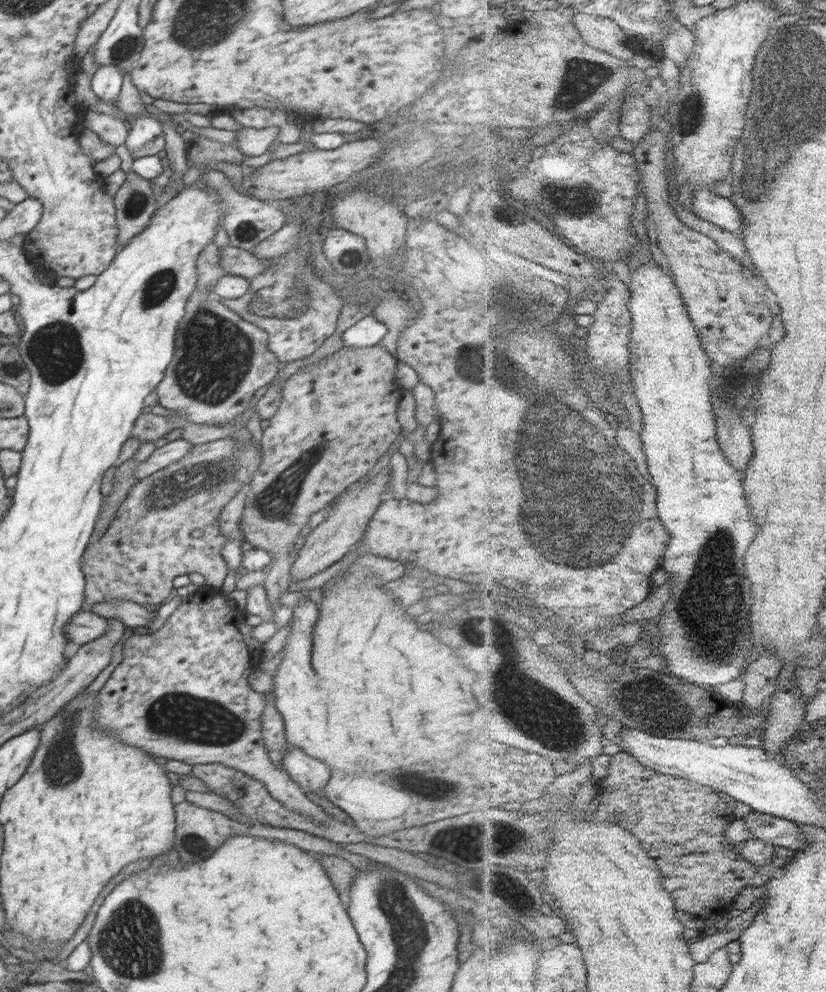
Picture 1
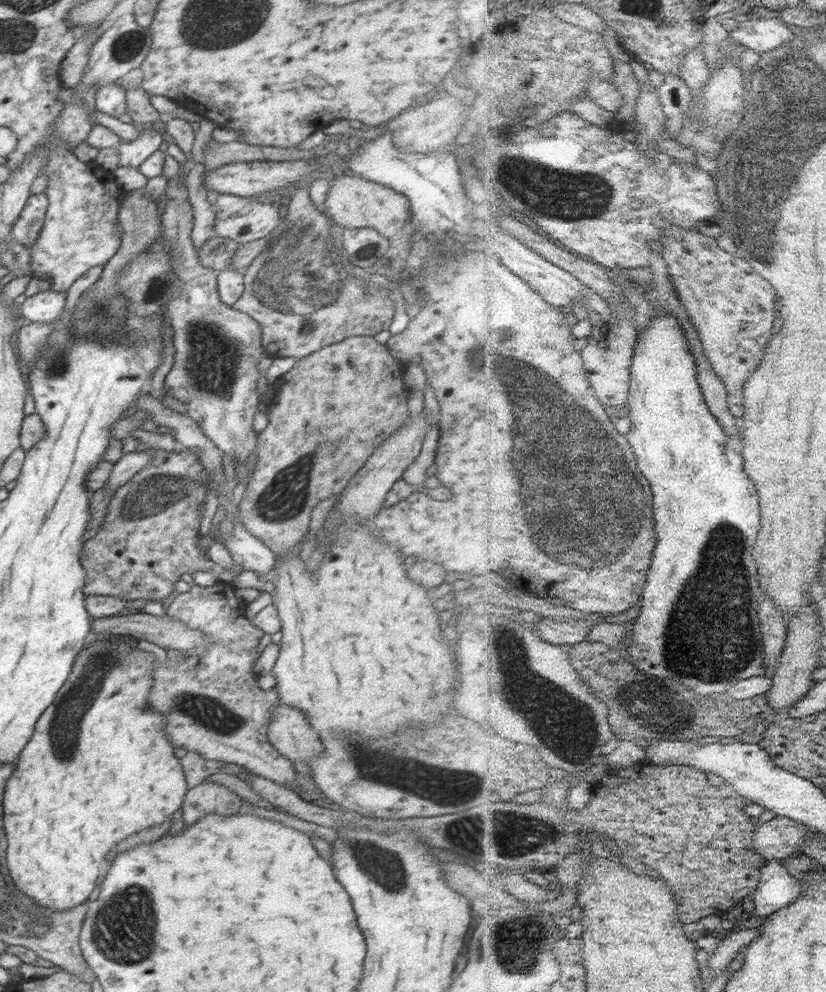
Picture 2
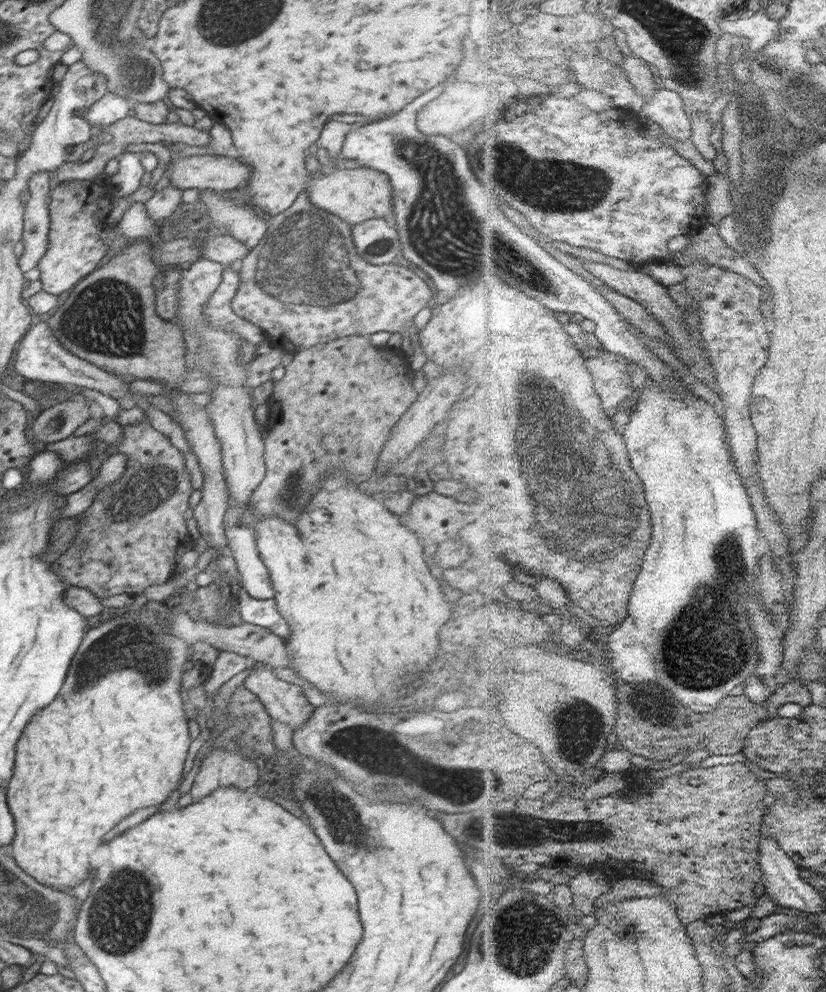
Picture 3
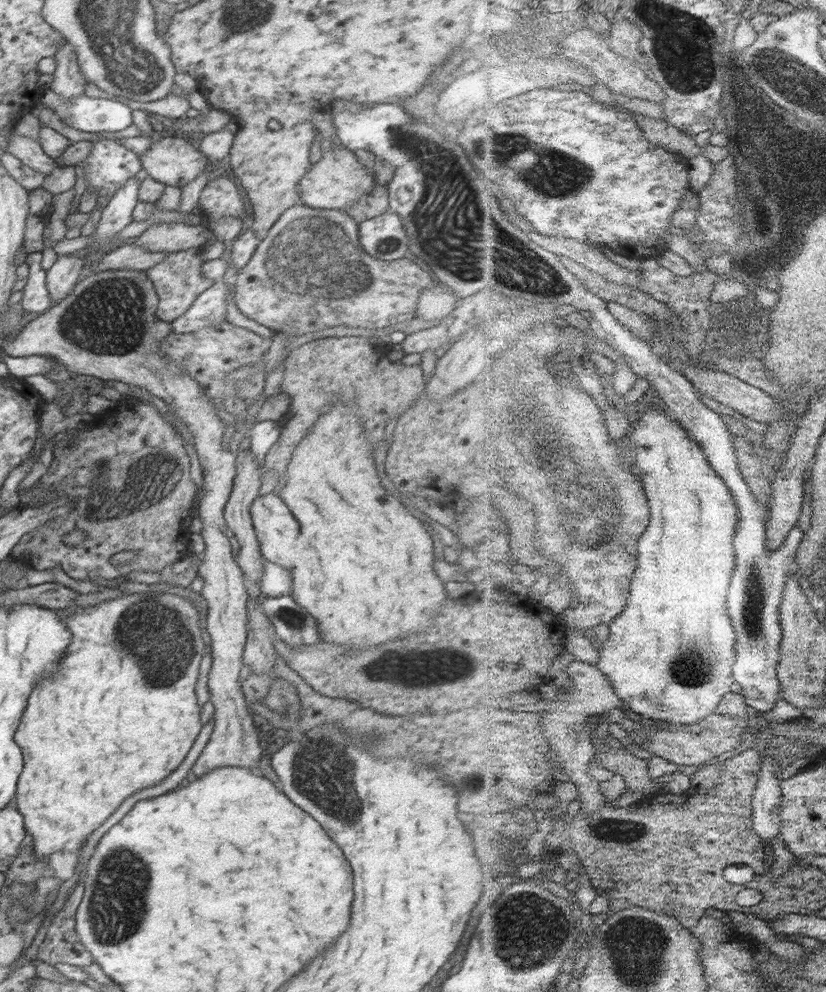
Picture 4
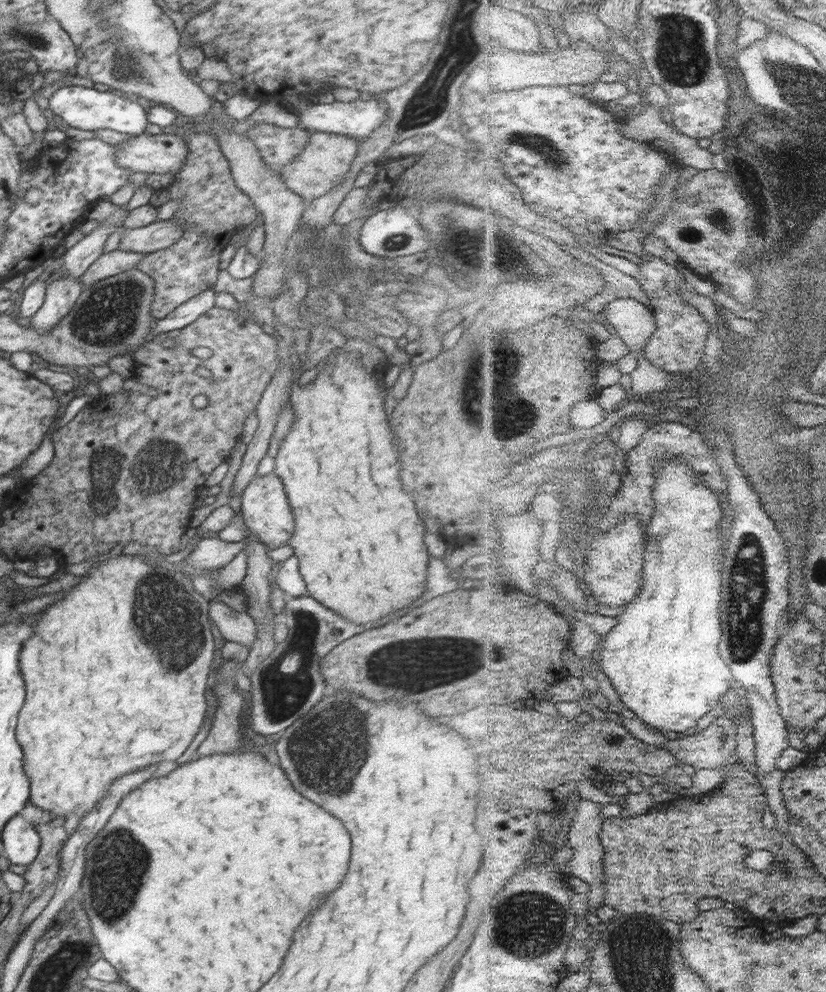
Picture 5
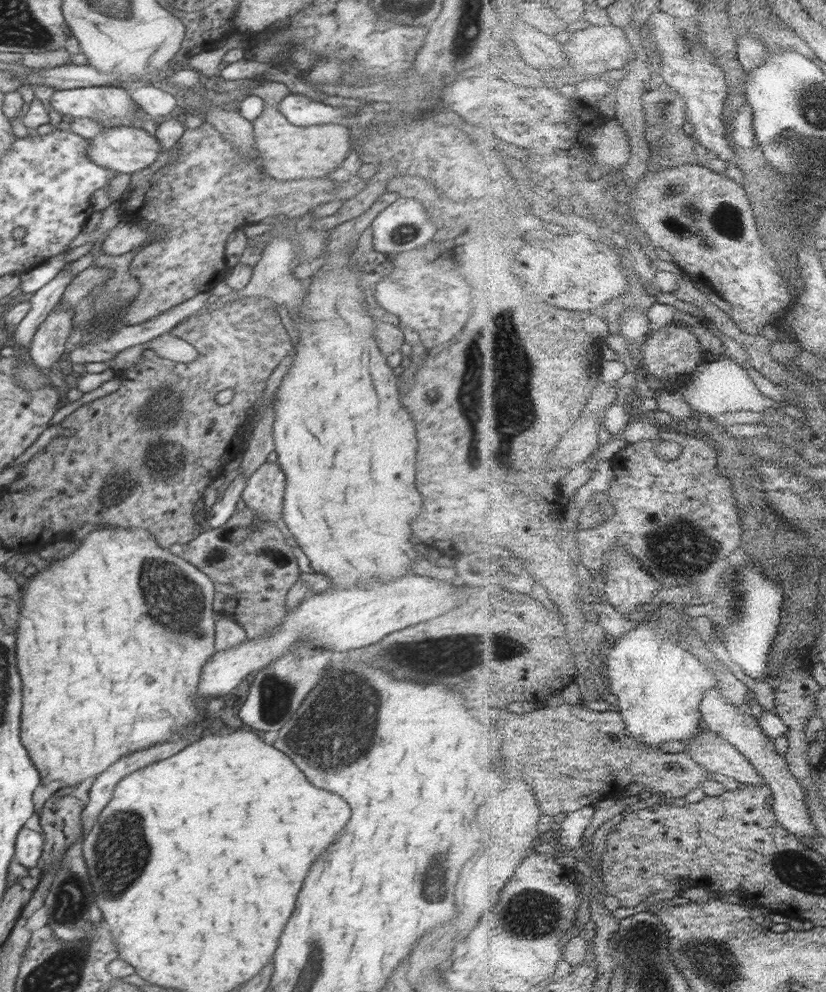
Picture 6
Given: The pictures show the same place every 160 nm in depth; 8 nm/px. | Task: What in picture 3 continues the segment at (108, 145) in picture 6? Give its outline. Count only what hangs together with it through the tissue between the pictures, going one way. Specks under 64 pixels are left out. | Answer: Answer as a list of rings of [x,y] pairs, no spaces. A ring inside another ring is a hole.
[[[173,155],[170,166],[170,183],[180,187],[199,188],[202,191],[245,190],[252,169],[234,155]]]

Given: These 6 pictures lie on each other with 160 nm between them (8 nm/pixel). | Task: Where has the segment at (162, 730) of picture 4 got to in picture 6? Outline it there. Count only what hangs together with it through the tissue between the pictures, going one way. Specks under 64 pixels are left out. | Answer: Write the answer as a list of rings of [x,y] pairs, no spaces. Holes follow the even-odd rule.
[[[104,525],[101,528],[90,532],[76,549],[76,552],[70,553],[63,559],[52,559],[55,563],[52,563],[50,567],[46,570],[42,571],[34,571],[30,569],[28,573],[28,578],[30,579],[30,583],[26,584],[26,586],[20,586],[20,603],[18,603],[19,608],[19,619],[16,628],[14,629],[14,633],[16,635],[16,658],[17,658],[17,667],[18,672],[20,672],[20,676],[22,676],[22,688],[24,688],[24,694],[22,694],[22,728],[20,728],[20,740],[22,740],[22,744],[24,744],[24,748],[28,750],[28,754],[30,754],[30,760],[32,760],[32,764],[38,769],[41,780],[46,780],[46,782],[42,782],[41,784],[50,784],[48,780],[54,780],[54,782],[60,782],[60,788],[66,788],[66,786],[76,786],[76,784],[80,784],[80,782],[84,782],[86,778],[96,778],[96,776],[100,776],[110,764],[114,764],[114,760],[120,760],[120,756],[126,756],[126,754],[130,754],[130,752],[138,752],[138,750],[144,750],[144,748],[150,748],[158,745],[162,745],[162,743],[166,743],[169,741],[177,740],[177,735],[181,734],[194,722],[194,718],[198,716],[198,702],[196,702],[197,698],[197,690],[199,682],[201,682],[201,674],[202,669],[205,667],[205,664],[209,661],[209,658],[217,651],[215,648],[215,620],[213,619],[213,602],[215,595],[214,583],[212,580],[205,574],[202,573],[199,569],[194,567],[191,563],[179,557],[178,555],[174,555],[169,551],[168,548],[162,548],[158,543],[156,543],[156,537],[151,535],[148,531],[143,529],[124,529],[124,528],[114,528],[112,530],[104,528]]]

